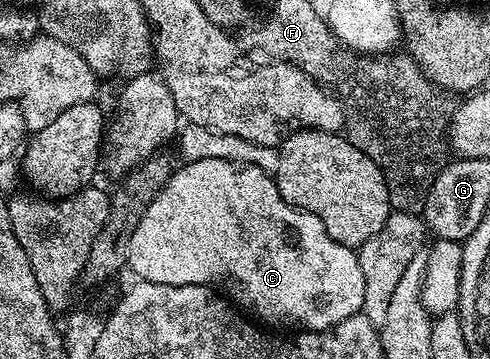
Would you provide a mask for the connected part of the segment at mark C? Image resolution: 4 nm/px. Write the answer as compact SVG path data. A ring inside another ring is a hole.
M197 160L179 167L172 173L171 179L165 184L158 196L149 204L145 216L141 216L141 224L137 224L137 232L133 232L133 240L129 240L129 256L126 269L135 273L136 279L153 284L173 284L174 286L209 286L222 292L236 307L244 311L255 310L263 318L276 318L277 321L296 322L296 327L303 330L328 330L341 320L360 313L365 300L365 275L361 272L358 253L352 247L341 244L325 232L325 224L317 220L309 212L290 206L281 196L274 177L266 174L261 168L236 164L225 160Z

